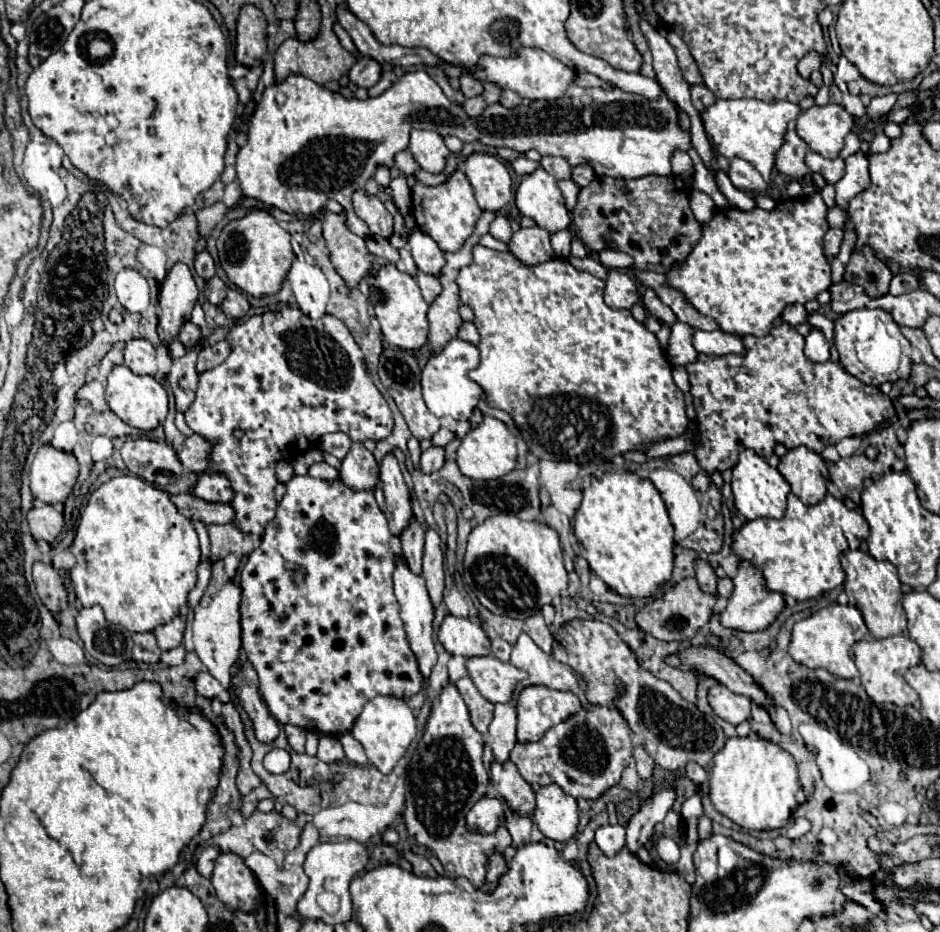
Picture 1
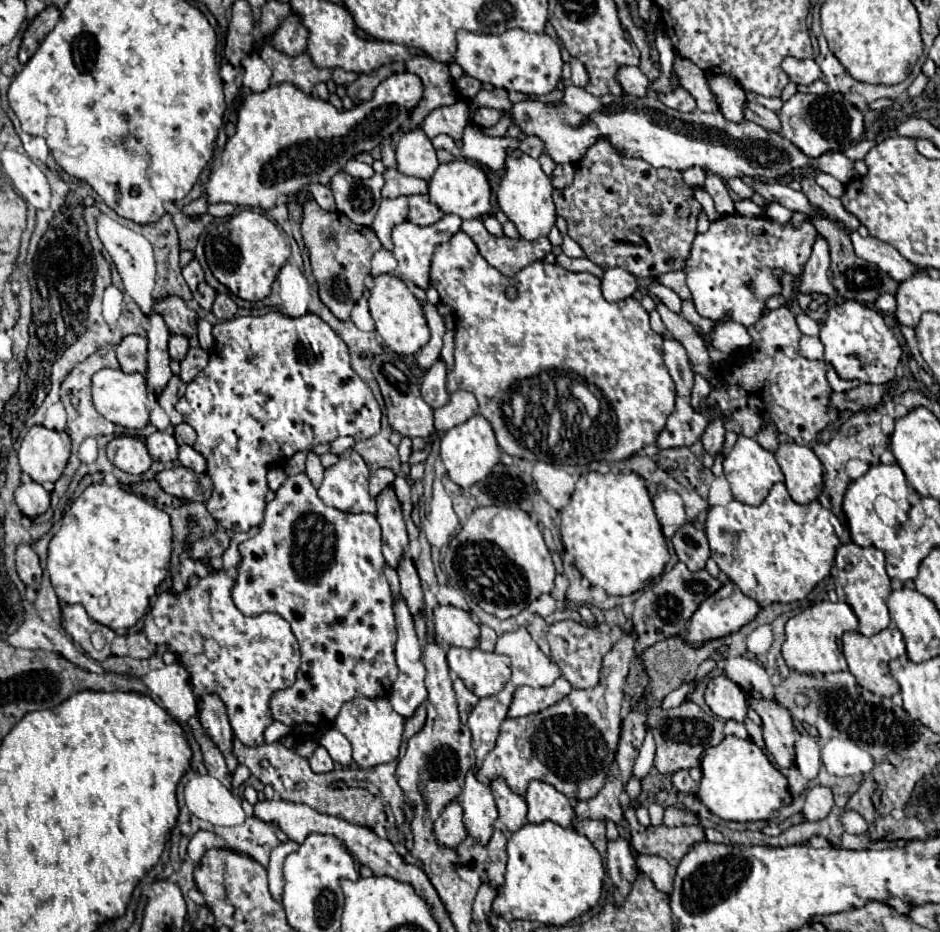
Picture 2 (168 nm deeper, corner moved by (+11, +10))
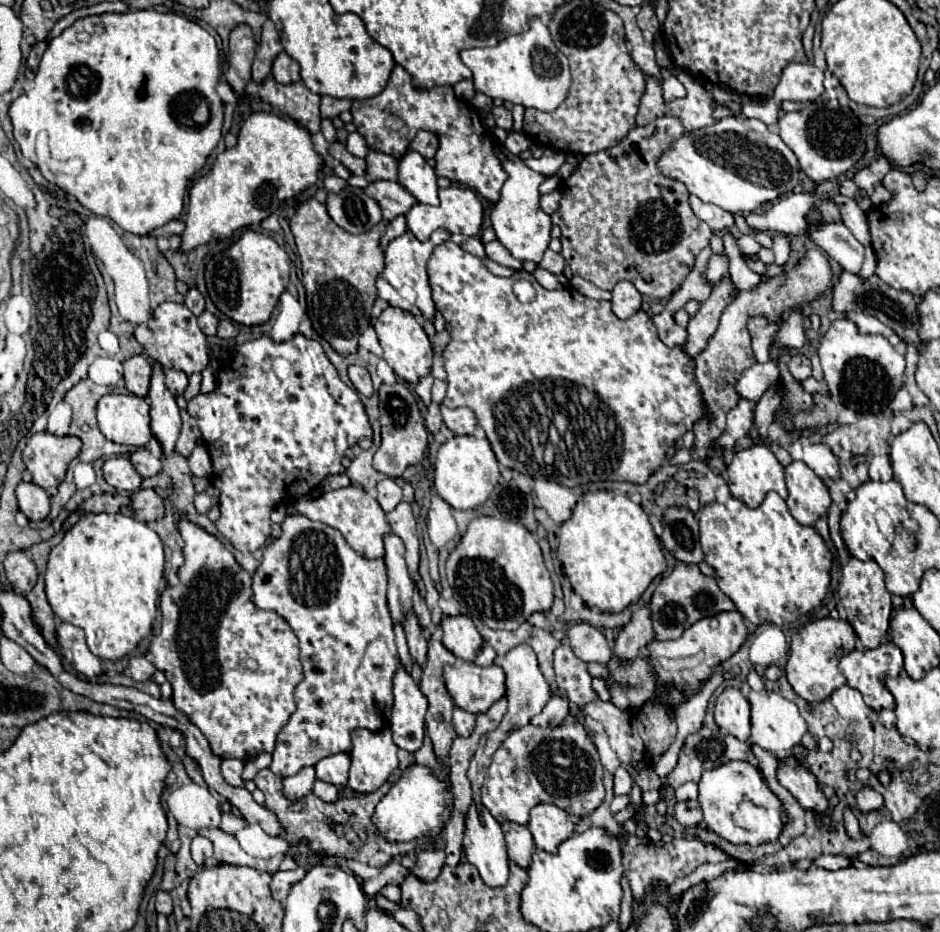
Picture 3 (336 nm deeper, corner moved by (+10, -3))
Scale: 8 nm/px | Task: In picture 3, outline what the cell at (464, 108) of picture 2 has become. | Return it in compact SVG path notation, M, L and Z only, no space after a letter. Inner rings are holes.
M420 131L420 133L414 137L414 141L410 143L408 149L412 149L412 151L420 151L420 155L422 155L424 159L432 159L434 153L436 153L436 149L438 149L438 141L440 141L438 133Z

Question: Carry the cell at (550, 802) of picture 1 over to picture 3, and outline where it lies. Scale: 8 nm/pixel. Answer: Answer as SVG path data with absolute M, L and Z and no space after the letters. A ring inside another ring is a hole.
M542 803L530 811L528 829L534 837L534 845L542 851L556 853L558 845L572 837L574 823L566 811L556 805Z

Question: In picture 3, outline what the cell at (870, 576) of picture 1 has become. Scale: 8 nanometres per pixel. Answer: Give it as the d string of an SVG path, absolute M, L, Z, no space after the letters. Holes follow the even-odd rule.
M852 557L841 568L838 595L839 603L836 609L839 613L839 619L850 621L850 625L854 627L862 645L868 647L868 649L874 649L880 643L884 643L886 633L888 633L892 603L890 603L890 593L884 585L884 573L878 567L878 563L876 561L860 561L860 559Z

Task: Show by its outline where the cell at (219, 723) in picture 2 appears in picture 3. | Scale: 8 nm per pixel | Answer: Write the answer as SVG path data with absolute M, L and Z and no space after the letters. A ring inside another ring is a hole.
M222 757L220 771L222 771L222 775L224 775L226 783L230 783L230 785L236 785L236 787L244 785L244 783L242 783L242 779L240 779L240 775L242 775L242 769L244 769L244 763L242 763L240 759Z

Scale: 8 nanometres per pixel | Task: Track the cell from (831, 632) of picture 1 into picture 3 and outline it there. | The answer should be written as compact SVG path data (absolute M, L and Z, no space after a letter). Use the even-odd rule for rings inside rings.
M816 619L792 635L790 657L786 663L786 677L792 689L806 701L824 701L830 693L846 683L846 677L838 669L838 661L842 655L850 653L856 643L856 633L848 621L842 619Z

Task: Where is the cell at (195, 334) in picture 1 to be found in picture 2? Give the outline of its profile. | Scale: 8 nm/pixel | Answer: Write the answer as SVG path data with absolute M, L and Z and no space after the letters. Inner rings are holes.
M171 336L169 338L169 356L171 360L181 362L185 358L189 350L189 340L185 340L185 336Z

